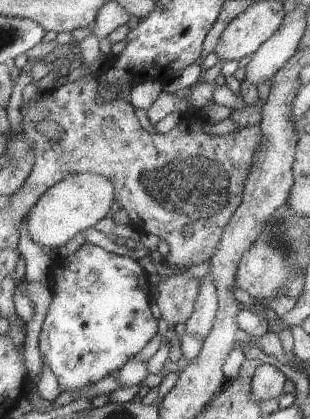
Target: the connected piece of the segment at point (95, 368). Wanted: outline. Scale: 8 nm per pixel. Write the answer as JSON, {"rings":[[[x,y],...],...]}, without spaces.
{"rings":[[[85,242],[68,257],[55,256],[53,264],[50,282],[53,301],[39,338],[39,349],[43,361],[58,377],[61,388],[72,392],[101,381],[137,357],[152,337],[158,335],[159,319],[150,309],[152,289],[149,275],[138,265],[138,260],[108,253],[102,247]]]}

